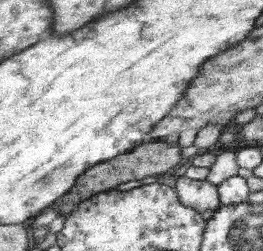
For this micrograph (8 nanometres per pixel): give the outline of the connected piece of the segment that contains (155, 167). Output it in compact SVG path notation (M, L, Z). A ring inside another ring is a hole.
M149 139L145 143L136 146L131 152L120 154L108 161L103 161L99 165L92 166L85 174L82 174L73 188L65 194L64 197L57 199L52 206L58 210L61 215L70 215L75 212L76 207L88 200L93 195L109 192L123 184L123 182L131 182L131 180L143 180L147 176L158 175L166 178L167 170L171 170L183 160L183 148L176 144L167 144L164 140Z

